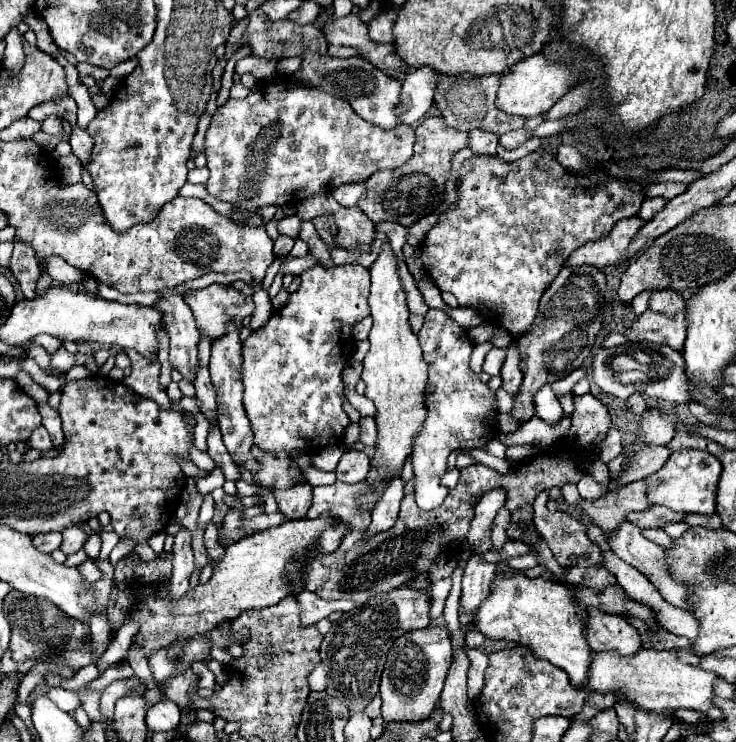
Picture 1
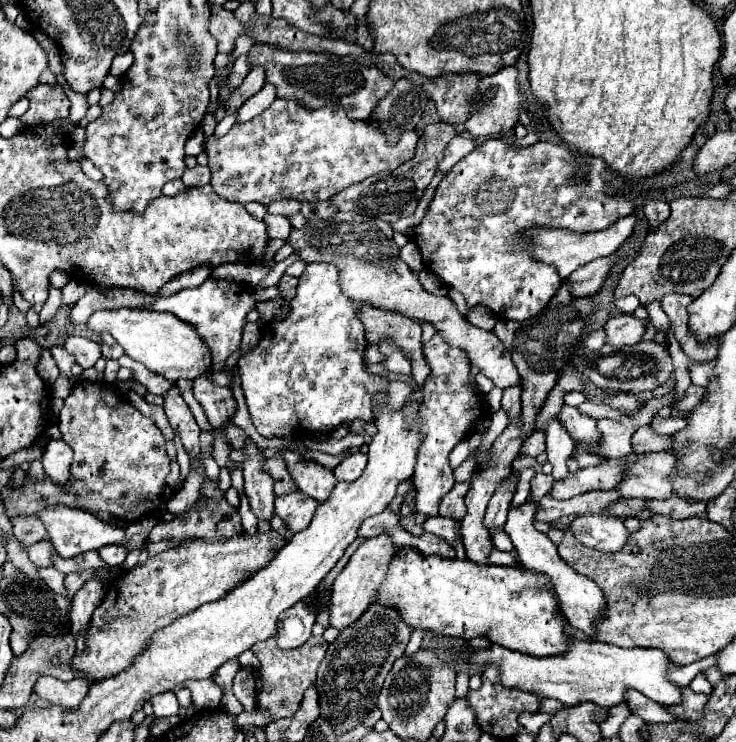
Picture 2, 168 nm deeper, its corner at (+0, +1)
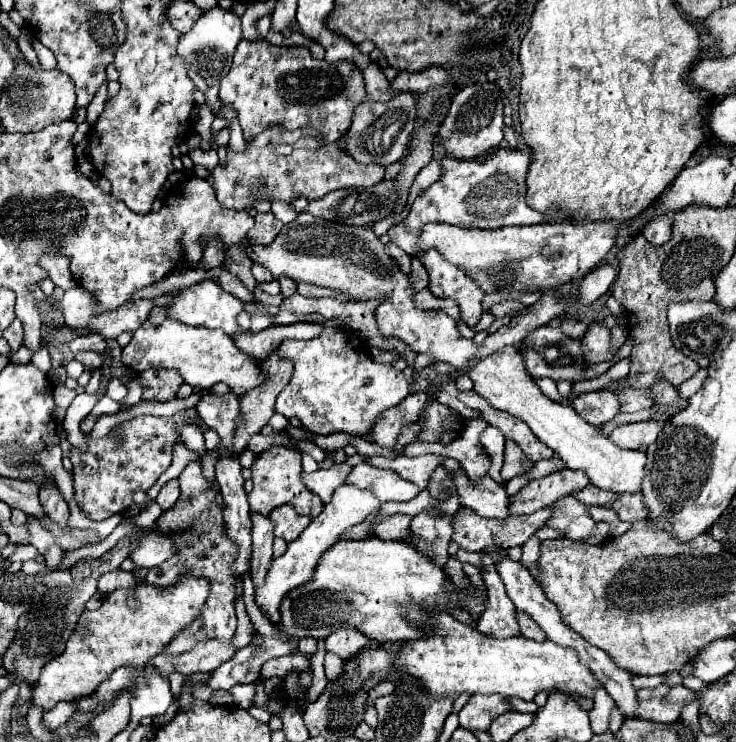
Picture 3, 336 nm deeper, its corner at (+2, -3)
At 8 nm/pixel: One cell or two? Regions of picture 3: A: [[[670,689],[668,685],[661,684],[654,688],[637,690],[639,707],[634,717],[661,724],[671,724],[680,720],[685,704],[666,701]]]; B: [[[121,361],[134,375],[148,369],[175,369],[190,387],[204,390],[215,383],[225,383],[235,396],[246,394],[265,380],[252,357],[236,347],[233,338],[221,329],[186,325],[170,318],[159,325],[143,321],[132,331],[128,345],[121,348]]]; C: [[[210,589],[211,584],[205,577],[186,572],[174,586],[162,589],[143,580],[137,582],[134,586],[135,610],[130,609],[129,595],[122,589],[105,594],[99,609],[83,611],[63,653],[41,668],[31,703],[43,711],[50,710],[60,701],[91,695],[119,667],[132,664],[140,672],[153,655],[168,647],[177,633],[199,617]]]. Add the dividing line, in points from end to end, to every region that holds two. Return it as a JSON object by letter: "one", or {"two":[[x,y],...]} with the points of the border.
{"A":"one","B":"one","C":"one"}

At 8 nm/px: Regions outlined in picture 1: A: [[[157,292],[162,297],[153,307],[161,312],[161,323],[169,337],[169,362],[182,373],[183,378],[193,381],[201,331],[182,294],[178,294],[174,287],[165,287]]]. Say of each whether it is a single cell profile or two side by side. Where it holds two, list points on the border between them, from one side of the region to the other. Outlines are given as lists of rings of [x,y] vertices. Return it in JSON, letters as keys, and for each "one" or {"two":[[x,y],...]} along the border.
{"A":"one"}

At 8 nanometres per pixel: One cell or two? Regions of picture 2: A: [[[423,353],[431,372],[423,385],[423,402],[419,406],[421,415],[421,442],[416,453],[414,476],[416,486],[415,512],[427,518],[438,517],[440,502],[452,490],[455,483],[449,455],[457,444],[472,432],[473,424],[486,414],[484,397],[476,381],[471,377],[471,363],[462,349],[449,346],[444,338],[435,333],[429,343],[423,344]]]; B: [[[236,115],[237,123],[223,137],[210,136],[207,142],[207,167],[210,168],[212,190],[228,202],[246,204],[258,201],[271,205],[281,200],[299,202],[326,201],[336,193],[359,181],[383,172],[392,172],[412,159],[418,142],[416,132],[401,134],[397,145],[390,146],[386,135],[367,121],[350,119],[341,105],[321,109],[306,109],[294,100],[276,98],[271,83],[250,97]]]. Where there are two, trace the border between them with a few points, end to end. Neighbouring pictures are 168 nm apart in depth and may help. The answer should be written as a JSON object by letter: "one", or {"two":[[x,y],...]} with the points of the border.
{"A":"one","B":{"two":[[276,98],[250,120],[237,122]]}}

